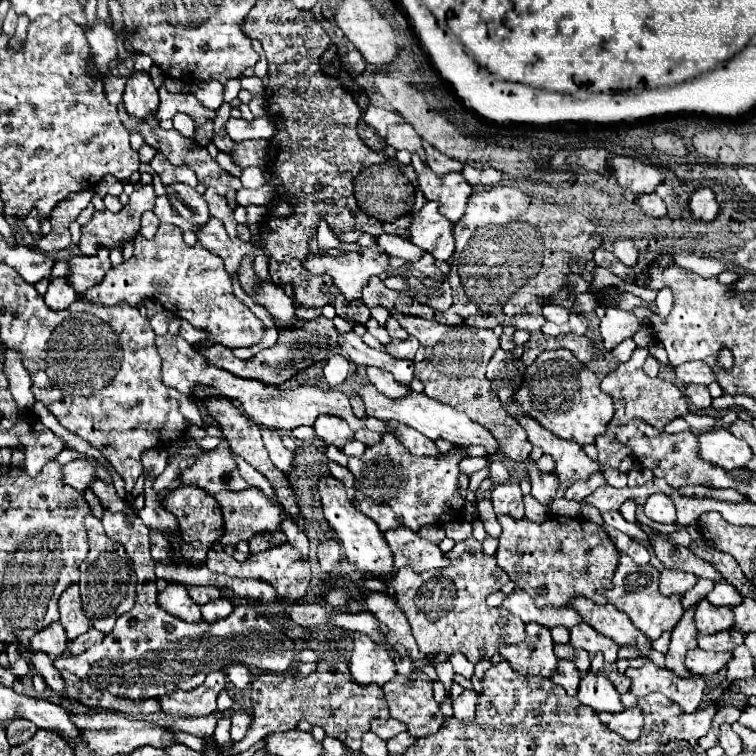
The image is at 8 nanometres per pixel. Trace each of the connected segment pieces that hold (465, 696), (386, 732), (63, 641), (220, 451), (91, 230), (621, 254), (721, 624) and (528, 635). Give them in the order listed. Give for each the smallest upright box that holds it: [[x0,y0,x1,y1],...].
[[453,691,477,721],[371,719,405,741],[31,621,67,659],[179,441,249,495],[81,185,155,255],[613,239,637,267],[695,599,733,635],[501,623,557,679]]

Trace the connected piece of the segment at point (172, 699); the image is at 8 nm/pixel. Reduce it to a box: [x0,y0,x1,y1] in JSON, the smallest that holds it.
[157,671,225,717]

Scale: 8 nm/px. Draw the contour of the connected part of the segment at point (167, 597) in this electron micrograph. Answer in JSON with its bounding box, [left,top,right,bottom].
[157,583,203,623]

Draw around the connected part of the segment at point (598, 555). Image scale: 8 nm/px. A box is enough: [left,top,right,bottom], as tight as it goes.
[495,515,621,607]

